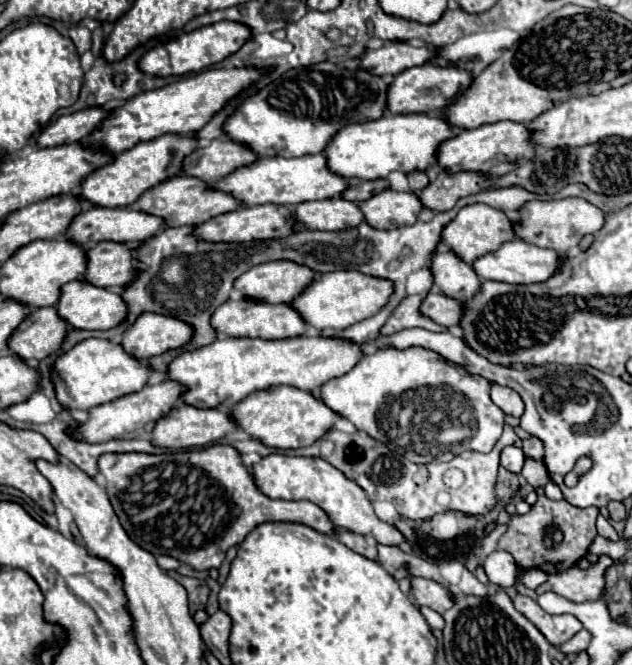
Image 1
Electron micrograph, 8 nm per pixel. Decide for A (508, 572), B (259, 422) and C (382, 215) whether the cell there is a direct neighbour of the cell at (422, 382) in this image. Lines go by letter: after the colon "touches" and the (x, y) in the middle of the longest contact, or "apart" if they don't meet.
A: apart
B: touches (328, 405)
C: apart

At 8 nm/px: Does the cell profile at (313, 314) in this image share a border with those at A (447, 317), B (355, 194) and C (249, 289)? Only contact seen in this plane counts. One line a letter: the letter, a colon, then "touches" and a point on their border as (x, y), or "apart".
A: apart
B: apart
C: touches (304, 289)

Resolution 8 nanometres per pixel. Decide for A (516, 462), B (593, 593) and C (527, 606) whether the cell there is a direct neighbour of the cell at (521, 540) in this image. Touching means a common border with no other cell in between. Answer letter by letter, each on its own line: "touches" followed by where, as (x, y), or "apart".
A: apart
B: touches (562, 569)
C: apart

